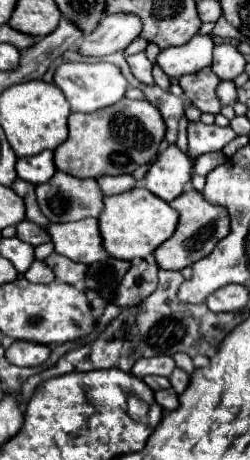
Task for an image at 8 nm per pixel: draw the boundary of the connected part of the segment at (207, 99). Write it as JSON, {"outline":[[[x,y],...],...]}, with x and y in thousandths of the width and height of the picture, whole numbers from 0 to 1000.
{"outline":[[[840,146],[804,150],[784,167],[740,163],[716,172],[716,185],[740,198],[740,215],[756,211],[756,220],[812,246],[852,246],[868,250],[884,241],[884,224],[876,211],[860,202],[868,185],[884,180],[884,172],[848,157]]]}

